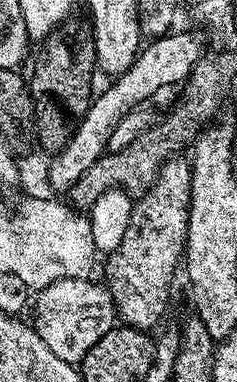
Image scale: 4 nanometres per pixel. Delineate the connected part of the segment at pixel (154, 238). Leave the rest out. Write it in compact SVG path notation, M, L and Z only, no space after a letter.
M175 156L167 160L160 168L158 179L133 203L127 231L119 246L105 259L104 285L112 296L117 317L125 325L150 332L167 317L166 305L170 302L174 269L177 266L179 269L186 245L193 179L194 171L189 157Z

